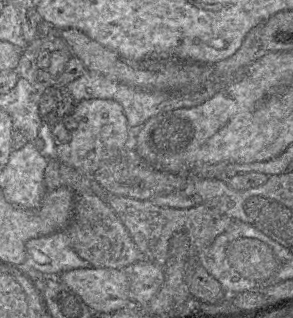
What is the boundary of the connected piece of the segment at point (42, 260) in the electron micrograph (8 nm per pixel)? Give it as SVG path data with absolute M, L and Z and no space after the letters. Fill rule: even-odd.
M64 230L30 239L25 248L24 263L45 276L59 276L65 271L91 267L73 250Z

